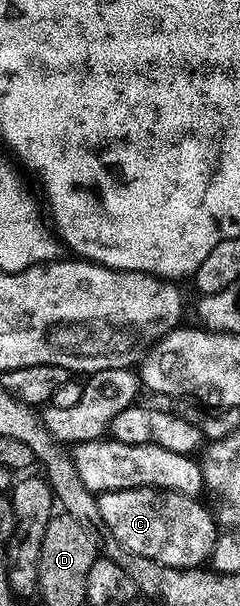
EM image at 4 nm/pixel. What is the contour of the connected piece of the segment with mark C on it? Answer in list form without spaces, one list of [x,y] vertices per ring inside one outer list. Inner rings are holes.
[[[152,486],[107,490],[98,495],[99,519],[106,533],[129,552],[157,560],[179,570],[199,568],[210,559],[217,529],[215,518],[199,503],[198,497],[186,498],[172,490],[155,490]]]

